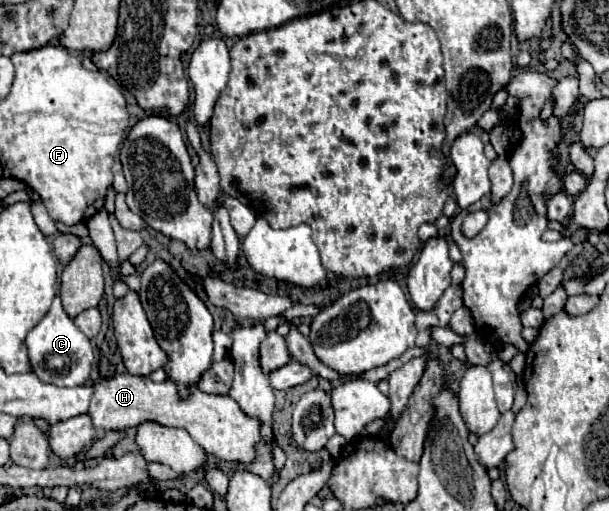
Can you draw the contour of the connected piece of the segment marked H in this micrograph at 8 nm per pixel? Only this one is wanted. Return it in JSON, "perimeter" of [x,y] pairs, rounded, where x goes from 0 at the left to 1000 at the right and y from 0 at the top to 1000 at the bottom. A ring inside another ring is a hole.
{"perimeter":[[[213,730],[187,734],[177,742],[167,738],[161,750],[154,750],[154,757],[158,773],[151,777],[144,812],[151,812],[151,828],[158,840],[194,843],[207,836],[223,836],[236,824],[256,824],[276,836],[299,836],[338,886],[368,902],[391,902],[401,910],[411,910],[420,898],[417,883],[433,863],[427,851],[427,824],[407,816],[374,773],[345,773],[328,765],[325,757],[315,757],[312,777],[296,781],[282,746],[253,750]]]}

